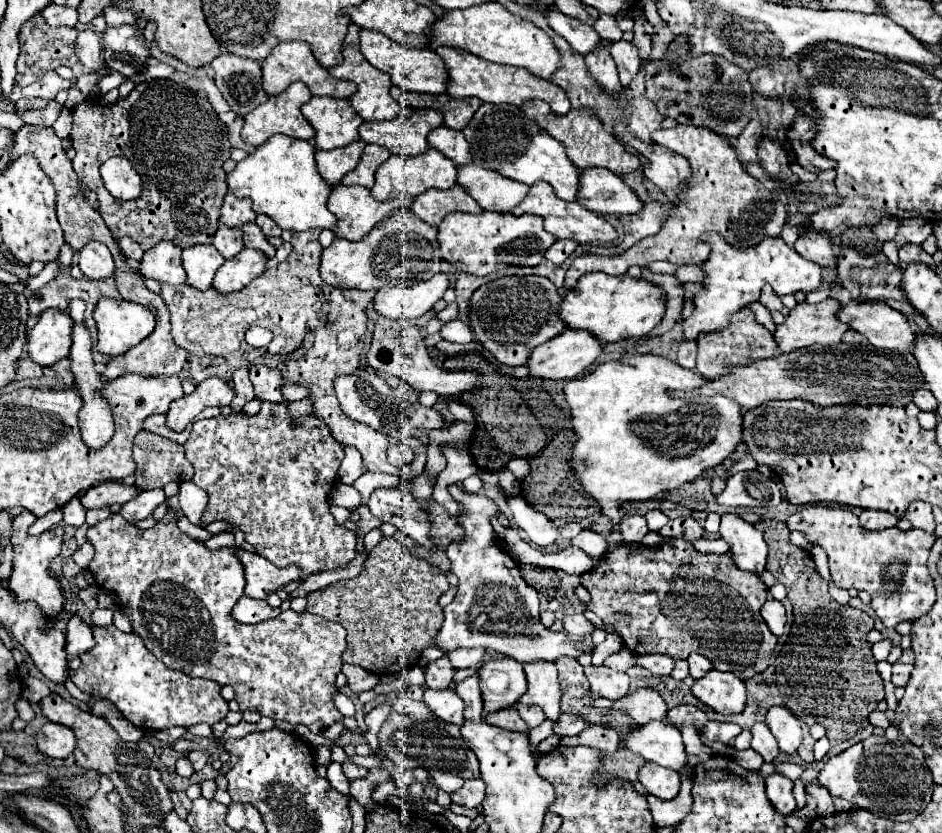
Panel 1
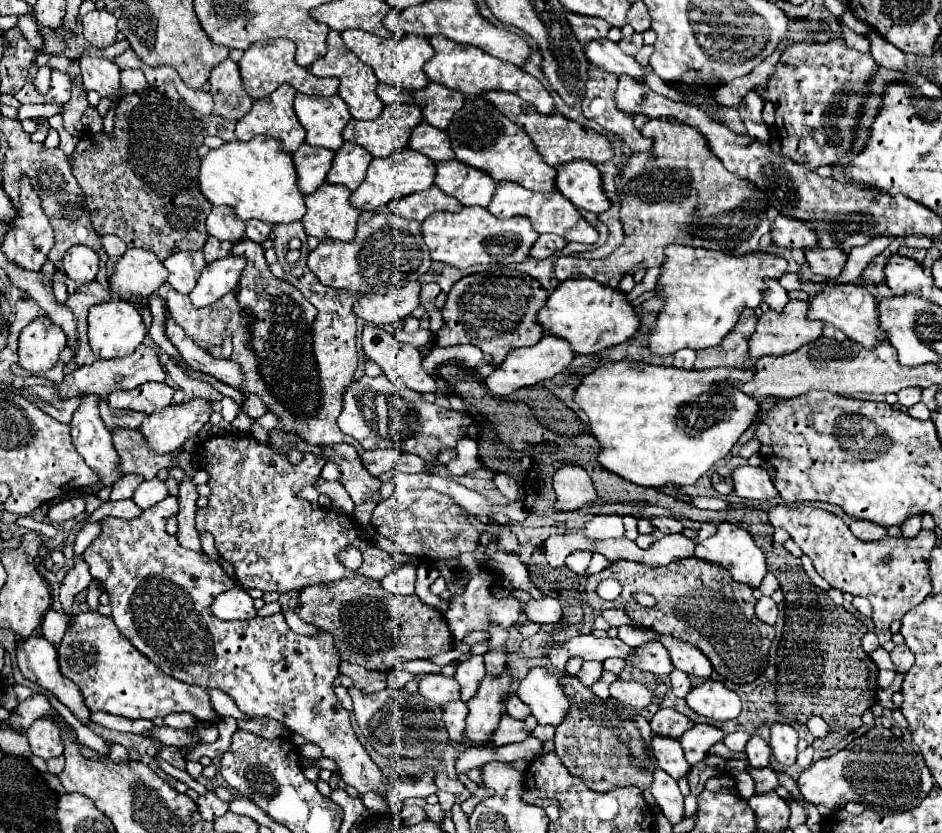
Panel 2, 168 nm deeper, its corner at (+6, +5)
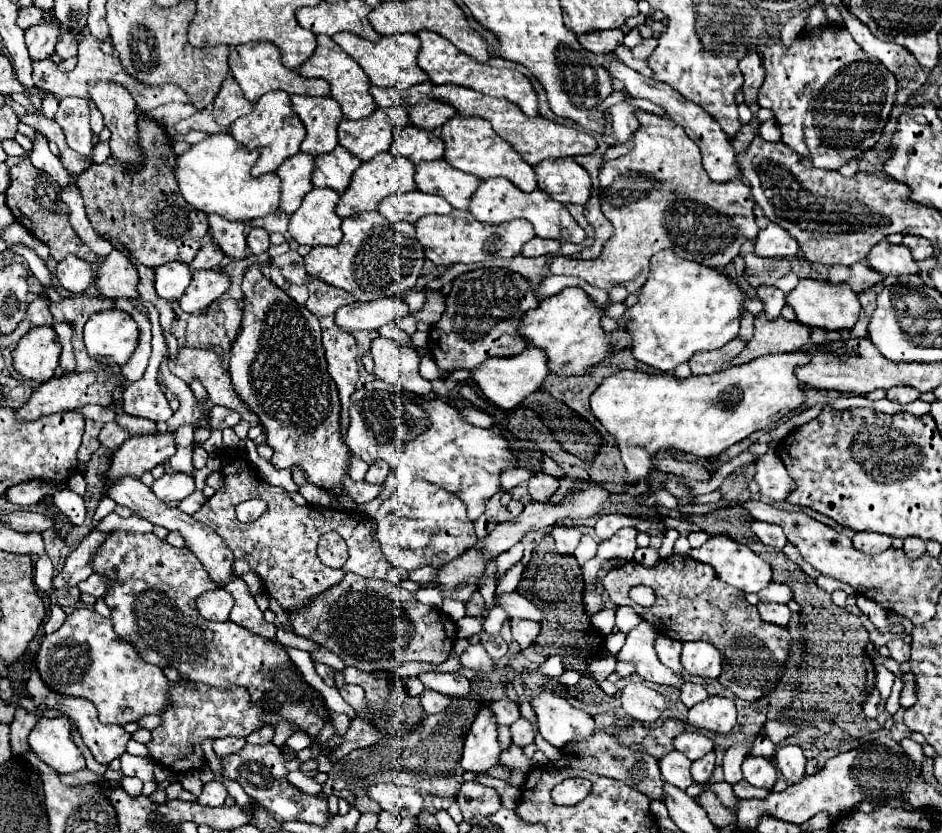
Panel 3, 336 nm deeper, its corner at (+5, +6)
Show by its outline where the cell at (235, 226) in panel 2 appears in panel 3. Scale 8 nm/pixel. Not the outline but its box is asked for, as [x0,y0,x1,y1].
[209,217,247,261]

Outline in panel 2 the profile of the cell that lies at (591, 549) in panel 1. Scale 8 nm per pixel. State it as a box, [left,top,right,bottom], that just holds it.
[582,516,624,540]

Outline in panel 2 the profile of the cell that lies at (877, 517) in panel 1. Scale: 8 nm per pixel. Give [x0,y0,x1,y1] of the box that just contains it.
[850,520,886,540]

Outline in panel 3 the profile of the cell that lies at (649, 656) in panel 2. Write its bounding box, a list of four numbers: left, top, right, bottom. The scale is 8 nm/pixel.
[655,635,683,671]

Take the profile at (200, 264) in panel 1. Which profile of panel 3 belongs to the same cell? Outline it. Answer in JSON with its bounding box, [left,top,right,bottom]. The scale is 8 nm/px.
[155,261,191,301]

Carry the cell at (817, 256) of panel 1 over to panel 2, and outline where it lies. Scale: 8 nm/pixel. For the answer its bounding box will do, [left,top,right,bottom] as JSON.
[804,248,846,278]

